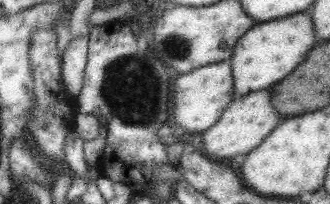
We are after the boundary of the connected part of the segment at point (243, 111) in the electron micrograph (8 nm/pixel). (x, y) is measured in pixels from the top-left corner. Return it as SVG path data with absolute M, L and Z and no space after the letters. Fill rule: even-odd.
M271 88L252 91L246 96L235 98L222 113L220 120L203 132L201 150L208 158L221 160L222 158L242 158L256 148L268 134L272 132L284 119L282 114L272 106Z

